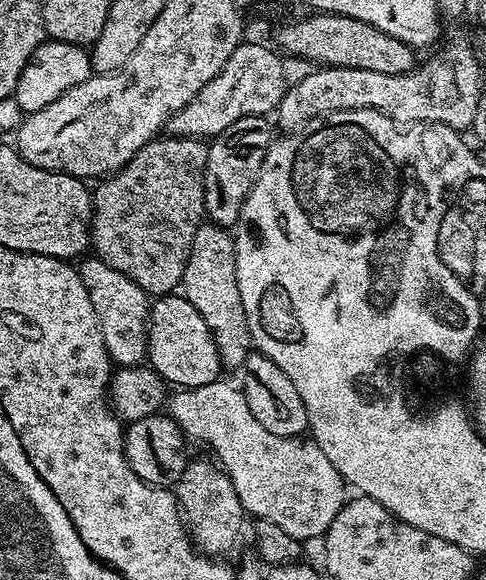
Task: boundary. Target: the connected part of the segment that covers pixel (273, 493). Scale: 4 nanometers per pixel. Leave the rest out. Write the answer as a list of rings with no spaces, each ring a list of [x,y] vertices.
[[[218,379],[204,386],[180,388],[170,394],[165,405],[166,412],[181,427],[188,442],[208,445],[210,456],[214,458],[220,469],[225,470],[237,495],[241,499],[244,514],[260,521],[277,523],[277,527],[285,530],[294,541],[306,543],[316,537],[322,538],[328,527],[337,519],[337,511],[341,511],[343,502],[348,500],[349,489],[343,476],[329,463],[325,451],[317,447],[310,436],[282,437],[273,435],[273,431],[265,431],[257,419],[253,419],[253,411],[249,411],[249,403],[245,403],[245,395],[238,384],[230,385],[225,379]]]

